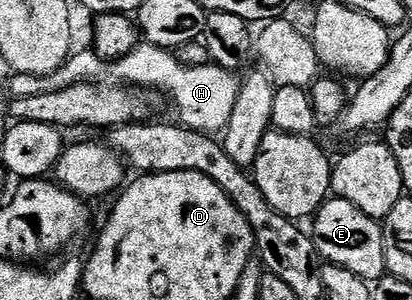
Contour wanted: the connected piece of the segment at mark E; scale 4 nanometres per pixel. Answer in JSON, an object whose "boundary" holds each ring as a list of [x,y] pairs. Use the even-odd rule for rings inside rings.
{"boundary":[[[333,196],[323,203],[311,219],[311,237],[326,263],[347,268],[364,282],[376,284],[386,277],[385,231],[376,218],[367,216],[347,200]]]}

